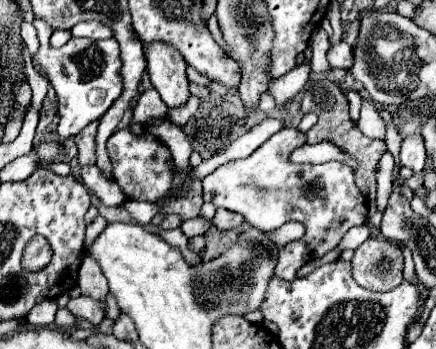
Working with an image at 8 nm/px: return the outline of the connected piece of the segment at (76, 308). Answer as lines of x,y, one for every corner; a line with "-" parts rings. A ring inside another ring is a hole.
78,296
78,298
70,298
68,306
66,306
74,316
82,316
86,320
90,320
92,324
100,324
104,318
104,306
102,300
92,298
92,296

